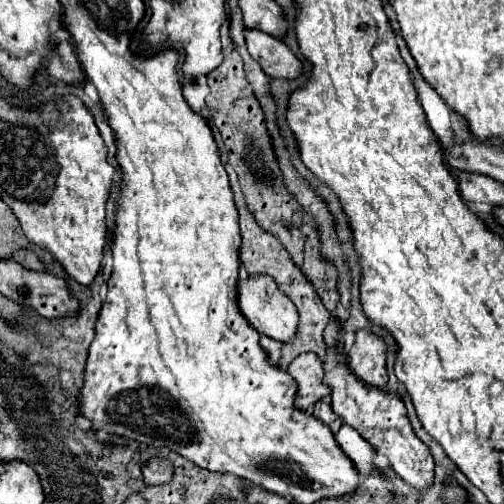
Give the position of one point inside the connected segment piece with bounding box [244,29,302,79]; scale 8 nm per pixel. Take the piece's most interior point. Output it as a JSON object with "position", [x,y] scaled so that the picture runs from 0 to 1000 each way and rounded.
{"position":[550,119]}

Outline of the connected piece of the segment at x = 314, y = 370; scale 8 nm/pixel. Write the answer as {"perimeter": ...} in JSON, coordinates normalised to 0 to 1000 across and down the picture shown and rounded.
{"perimeter":[[[603,700],[587,708],[571,732],[579,752],[591,764],[587,776],[587,808],[607,815],[627,796],[655,784],[655,768],[643,760],[643,720],[627,700]]]}

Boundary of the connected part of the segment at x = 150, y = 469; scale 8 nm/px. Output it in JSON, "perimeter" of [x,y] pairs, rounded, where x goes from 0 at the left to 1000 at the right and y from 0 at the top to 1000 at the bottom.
{"perimeter":[[[298,911],[286,919],[286,950],[302,962],[317,962],[317,958],[329,958],[341,950],[341,919],[329,915],[329,911]]]}

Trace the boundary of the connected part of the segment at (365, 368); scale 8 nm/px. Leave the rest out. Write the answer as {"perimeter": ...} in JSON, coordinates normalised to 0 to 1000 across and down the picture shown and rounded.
{"perimeter":[[[710,657],[690,700],[690,732],[726,764],[762,772],[770,756],[762,677],[730,657]]]}

